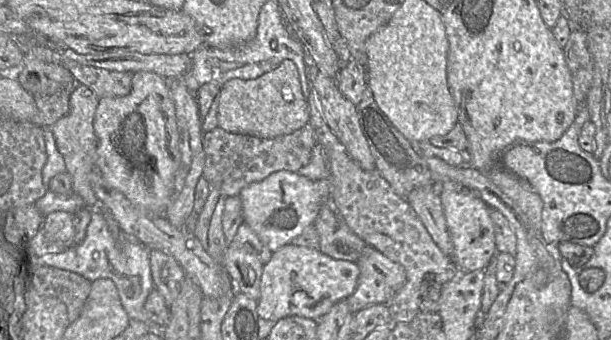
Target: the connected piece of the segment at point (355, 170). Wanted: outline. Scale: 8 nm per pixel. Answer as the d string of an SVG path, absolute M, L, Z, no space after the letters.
M306 51L304 60L310 84L309 123L328 160L332 199L355 234L367 245L374 247L389 260L404 268L405 283L386 305L390 311L392 324L408 324L419 311L420 298L428 275L432 274L438 283L444 285L454 277L459 268L453 258L444 254L437 246L408 200L398 196L377 170L364 170L349 156L345 146L326 123L318 94L311 87L311 81L320 70Z

